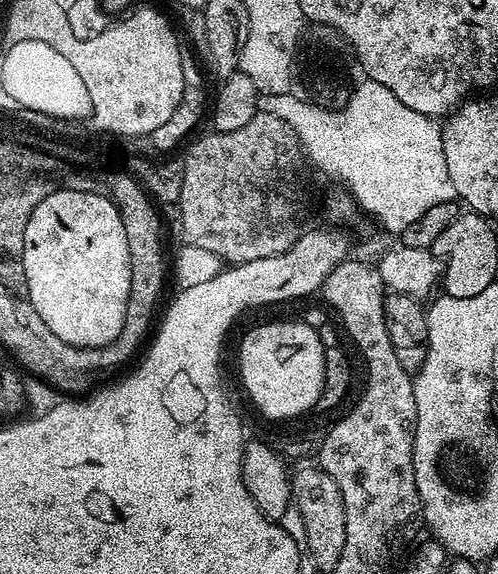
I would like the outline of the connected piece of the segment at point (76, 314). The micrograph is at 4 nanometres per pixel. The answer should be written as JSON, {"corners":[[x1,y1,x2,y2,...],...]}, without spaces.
{"corners":[[52,188,25,223,21,266,35,312,57,339,76,349,115,344,127,314,130,257,119,206,110,196]]}

